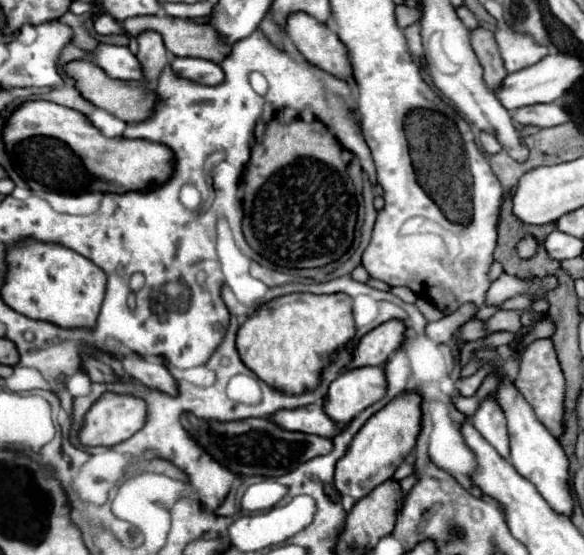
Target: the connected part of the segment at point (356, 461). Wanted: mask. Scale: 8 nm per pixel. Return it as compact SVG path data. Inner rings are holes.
M401 393L379 413L375 413L363 429L353 437L347 453L337 461L335 467L335 489L341 497L361 499L371 493L379 483L393 477L399 463L411 453L421 427L421 397L417 393Z

